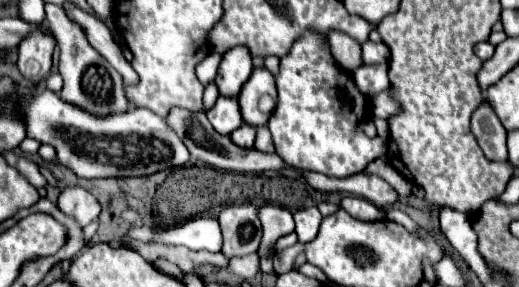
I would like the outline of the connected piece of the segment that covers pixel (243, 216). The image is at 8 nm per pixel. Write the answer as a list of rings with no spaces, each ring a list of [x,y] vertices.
[[[240,204],[228,206],[218,216],[222,234],[224,234],[224,248],[226,256],[246,256],[258,250],[262,238],[262,226],[258,218],[258,206],[254,204]]]

